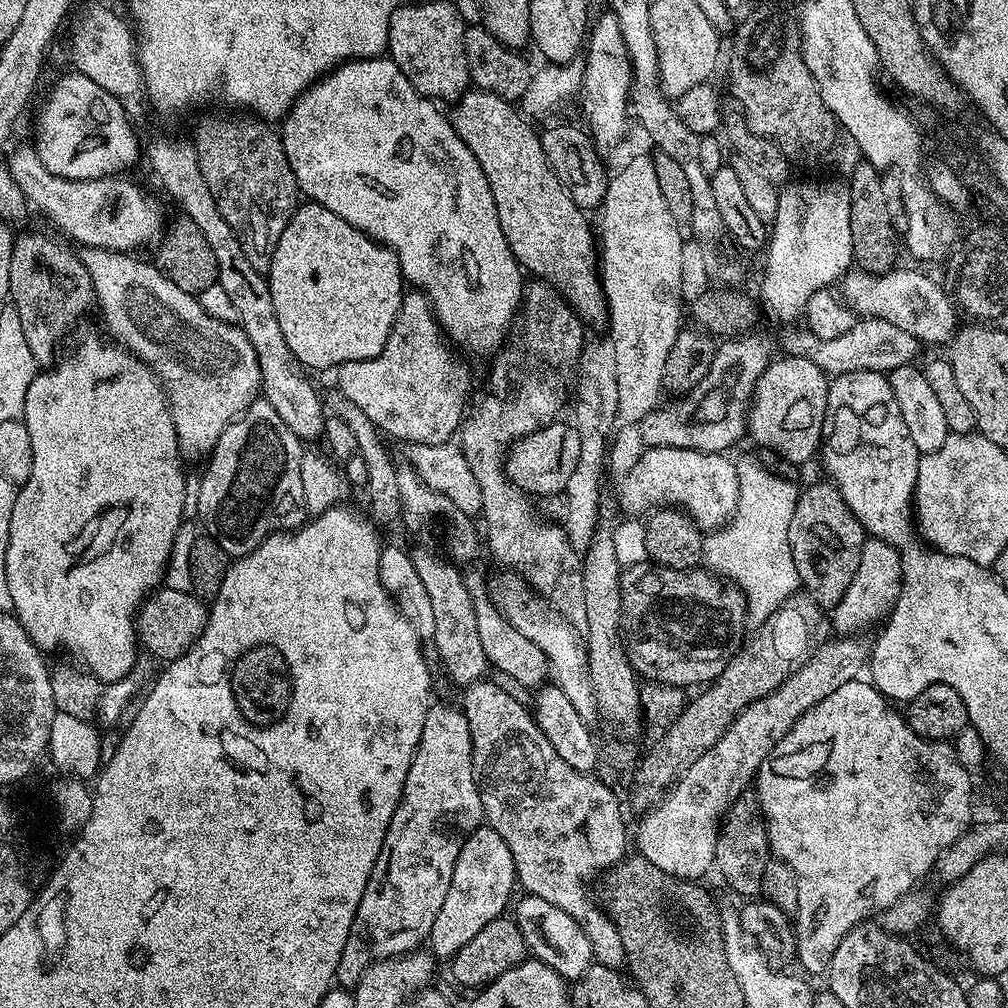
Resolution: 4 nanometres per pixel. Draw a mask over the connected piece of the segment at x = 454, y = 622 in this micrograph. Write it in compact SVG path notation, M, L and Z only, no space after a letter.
M413 555L414 570L426 586L426 595L430 597L430 606L434 609L434 634L431 643L436 644L436 652L448 671L448 676L459 686L467 686L485 679L490 665L486 650L482 650L482 641L478 638L478 618L474 618L474 602L468 589L468 581L451 559L440 556Z

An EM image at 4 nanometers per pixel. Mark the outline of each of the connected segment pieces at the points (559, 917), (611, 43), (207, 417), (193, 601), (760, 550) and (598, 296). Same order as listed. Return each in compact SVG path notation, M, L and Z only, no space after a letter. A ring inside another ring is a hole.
M527 894L521 895L521 897L516 904L514 919L529 953L546 966L550 966L550 970L563 976L565 981L579 980L594 963L590 938L586 938L582 926L578 922L574 922L574 918L570 918L570 914L566 914L566 910L558 910L558 906L550 906L550 902L546 902L546 898Z
M611 10L605 11L600 25L596 28L596 37L592 40L592 49L584 60L584 83L580 104L584 107L584 116L588 119L587 131L600 146L613 146L623 139L630 127L630 93L632 90L632 63L622 42L622 30L618 30L618 18ZM602 107L608 116L596 116L596 108Z
M84 248L79 258L90 274L94 300L98 308L100 304L100 312L112 331L111 339L137 356L156 375L168 401L181 457L185 461L203 461L211 456L226 426L243 414L262 392L260 367L250 338L246 338L244 329L235 323L227 324L211 316L193 293L174 286L155 263L148 261L147 264L144 260L135 260L135 255L109 252L106 248Z
M161 587L144 600L137 612L137 641L163 662L172 663L188 652L205 632L209 611L207 603L195 593Z
M748 456L745 460L735 461L738 474L738 502L736 513L722 528L704 536L703 563L721 578L727 578L744 591L748 603L748 618L753 625L759 626L774 614L786 602L786 598L795 596L801 587L798 570L794 566L794 558L790 554L790 517L794 514L794 506L801 494L789 477L772 472L760 460Z
M473 87L455 101L450 119L454 130L470 146L470 154L478 158L486 182L490 182L490 194L494 194L494 206L498 206L498 222L506 242L525 273L533 272L537 281L546 283L563 296L565 302L576 311L585 325L602 329L609 323L608 302L598 271L598 240L592 237L585 209L570 198L570 194L558 182L546 154L542 150L540 132L522 115L521 109L511 100L503 100L498 94Z

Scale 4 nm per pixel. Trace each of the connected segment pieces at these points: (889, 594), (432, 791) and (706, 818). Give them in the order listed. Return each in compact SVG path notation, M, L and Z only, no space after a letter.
M865 539L858 570L854 570L854 579L851 580L850 586L846 586L844 597L831 609L831 627L835 631L837 628L840 631L837 633L840 634L864 634L860 632L866 631L867 628L875 629L881 622L887 621L892 613L892 608L900 597L900 586L903 582L902 562L898 550L884 540Z
M433 703L426 714L422 738L406 774L404 793L390 818L382 850L374 862L374 870L370 870L370 878L362 894L362 902L358 902L356 917L350 926L350 938L346 938L346 946L342 946L342 958L338 962L335 979L339 987L355 989L364 971L377 960L405 956L407 952L417 951L427 941L434 918L438 918L438 910L442 910L446 890L450 890L454 862L458 862L464 839L481 827L483 820L480 785L476 783L476 772L472 769L470 726L459 707Z
M832 638L802 665L797 672L792 672L778 690L766 694L764 698L758 698L750 706L746 706L734 718L734 722L724 731L722 738L686 770L686 774L675 786L668 791L668 795L660 801L659 805L643 813L644 821L640 824L636 836L634 832L634 848L639 855L645 856L650 863L658 866L666 874L676 876L679 880L699 881L699 876L704 876L708 871L713 871L715 861L716 843L718 842L720 829L730 809L735 805L736 799L744 792L744 787L755 781L756 773L759 772L762 762L786 738L786 734L802 718L802 714L809 712L815 704L822 702L826 694L834 694L838 686L846 686L846 682L857 679L860 672L865 671L866 661L870 656L870 648L863 644L860 638Z

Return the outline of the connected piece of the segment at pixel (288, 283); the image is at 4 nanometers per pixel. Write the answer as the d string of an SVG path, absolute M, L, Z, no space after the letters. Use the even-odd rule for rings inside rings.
M311 202L301 203L300 207L296 209L296 213L290 218L286 230L282 230L282 238L278 238L278 246L272 255L266 279L268 289L272 295L274 314L278 318L278 326L282 326L282 338L286 338L286 346L290 346L296 363L308 370L311 370L311 368L335 370L346 362L369 360L378 354L382 354L382 346L386 346L386 338L394 326L394 318L398 314L400 303L404 301L404 293L406 291L406 281L400 274L396 255L391 248L385 248L383 244L378 244L375 240L371 240L367 234L359 232L354 226L350 226L350 222L346 222L342 218L338 218L338 214L326 210L326 206Z

